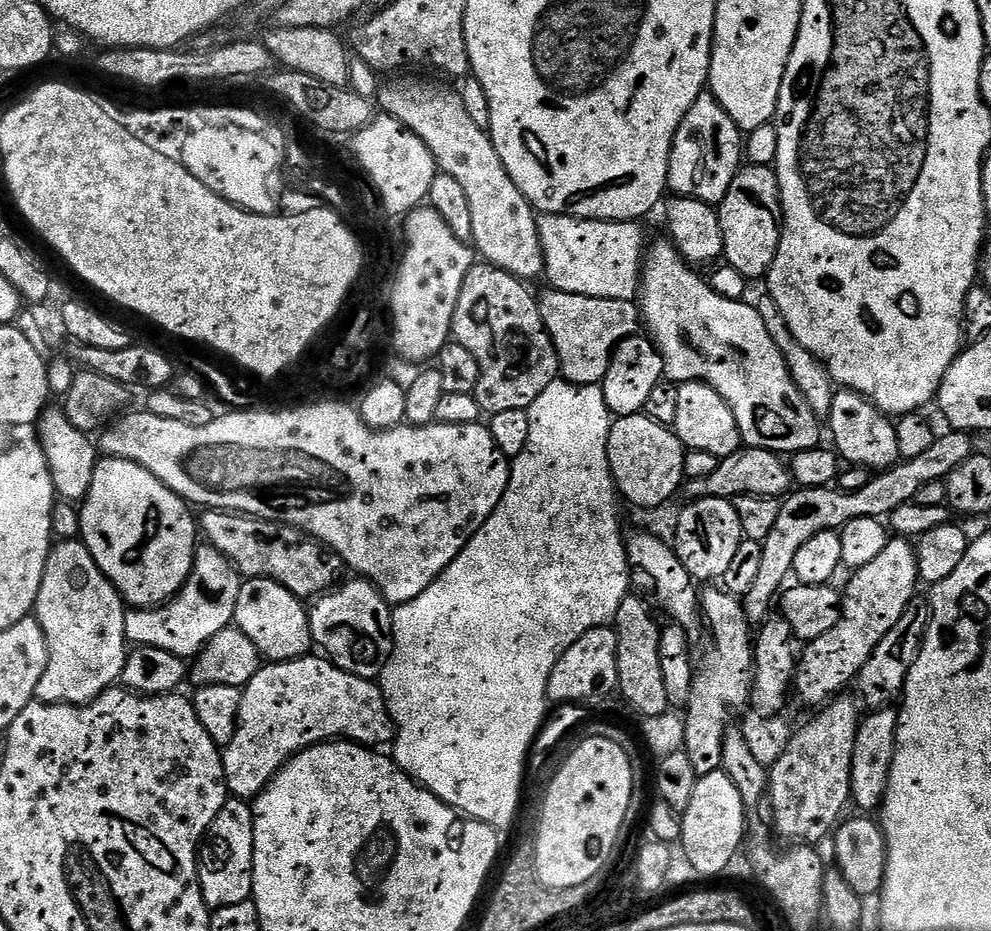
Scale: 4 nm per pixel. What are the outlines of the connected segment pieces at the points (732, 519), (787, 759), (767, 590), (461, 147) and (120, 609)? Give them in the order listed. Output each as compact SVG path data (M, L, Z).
M705 496L701 500L692 500L676 520L676 553L682 566L686 566L692 579L697 582L716 582L723 578L726 570L730 570L730 562L734 554L738 554L738 546L743 540L742 522L738 522L732 500Z
M841 694L823 705L813 715L817 716L801 732L797 731L792 736L785 753L778 758L776 764L771 765L767 795L767 799L770 801L770 820L772 816L771 823L773 825L776 823L792 839L789 841L816 842L812 840L824 840L827 836L829 839L845 815L845 813L843 814L844 807L849 807L852 799L854 742L862 719L861 705L856 700L855 702L848 697L848 694Z
M948 430L945 433L945 436L944 433L937 435L934 446L930 446L926 454L918 454L918 458L904 460L887 472L873 475L864 489L846 492L829 486L800 488L793 491L781 503L778 522L774 522L774 530L770 530L770 534L766 534L762 542L762 566L758 569L758 578L754 578L754 586L750 586L750 590L742 597L749 623L752 626L759 626L768 619L773 611L772 599L776 595L777 599L782 589L789 583L787 580L792 576L794 558L798 555L798 550L802 550L802 546L806 546L806 542L810 542L814 534L841 530L852 519L863 516L876 520L891 517L892 512L898 510L898 506L913 503L918 490L922 490L926 482L947 481L948 475L954 469L962 466L962 462L966 462L974 455L973 437L969 433L955 430Z
M400 78L389 79L392 80L389 84L381 86L379 111L385 116L393 116L418 134L435 158L437 169L462 184L466 202L470 202L471 243L475 251L479 255L481 252L487 263L519 280L532 282L535 276L543 277L544 251L536 225L537 213L510 178L502 158L498 158L491 135L474 126L470 114L466 114L459 91L432 80L396 79Z
M79 539L61 540L48 556L46 570L42 574L42 586L38 590L34 615L46 634L48 665L46 674L38 681L36 700L42 704L88 704L97 700L108 688L123 677L128 661L130 643L126 636L126 605L111 580L102 574L98 562Z

